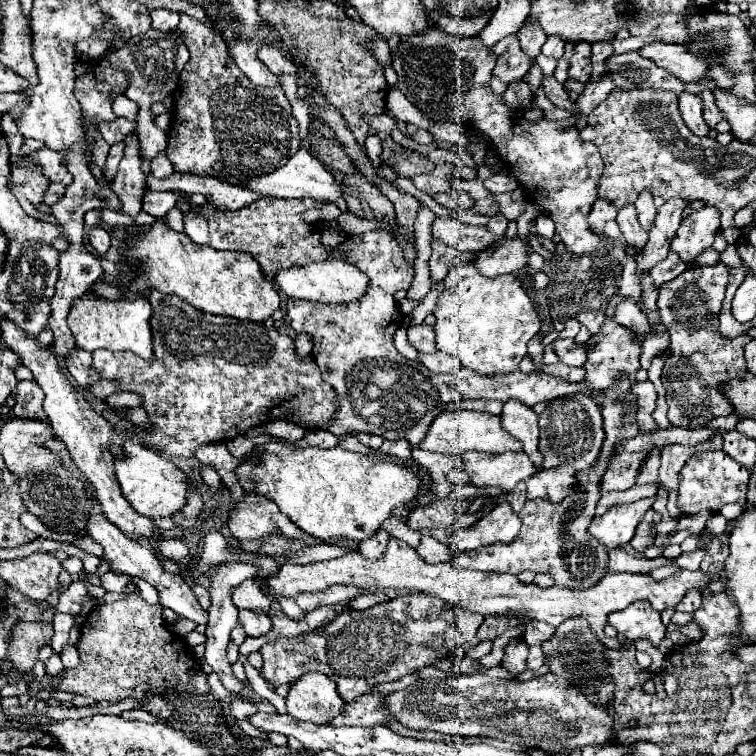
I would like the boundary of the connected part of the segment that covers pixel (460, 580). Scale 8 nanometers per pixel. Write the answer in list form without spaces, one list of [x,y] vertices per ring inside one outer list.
[[[390,539],[388,551],[384,553],[382,559],[368,561],[364,559],[358,551],[348,553],[340,559],[330,559],[330,561],[318,561],[318,563],[308,563],[308,565],[292,565],[286,563],[280,567],[280,571],[266,579],[262,593],[268,595],[274,603],[278,603],[282,597],[296,597],[298,593],[318,593],[328,589],[330,585],[354,585],[360,589],[412,589],[412,591],[422,591],[434,597],[444,599],[446,603],[460,605],[464,609],[470,609],[480,615],[516,615],[516,617],[528,617],[528,619],[538,619],[546,621],[552,627],[560,625],[566,617],[572,615],[582,615],[588,619],[592,631],[600,639],[604,647],[618,647],[620,641],[608,639],[604,635],[604,625],[608,621],[608,615],[612,611],[620,611],[628,607],[634,601],[650,601],[654,609],[664,611],[666,607],[674,607],[684,593],[690,587],[704,587],[708,583],[708,575],[702,571],[680,571],[678,575],[672,575],[662,581],[654,581],[650,575],[640,575],[640,573],[608,573],[598,585],[594,585],[588,591],[574,593],[570,589],[552,585],[552,587],[538,587],[534,583],[520,583],[516,575],[498,575],[498,573],[486,573],[486,571],[464,571],[454,567],[450,561],[428,565],[424,563],[416,549],[408,547],[402,541]]]

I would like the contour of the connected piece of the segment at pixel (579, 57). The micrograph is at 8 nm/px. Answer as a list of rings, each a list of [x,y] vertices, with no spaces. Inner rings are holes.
[[[580,41],[576,45],[574,57],[570,59],[570,69],[568,69],[570,79],[580,81],[580,83],[588,83],[590,73],[592,73],[592,63],[590,63],[592,53],[590,53],[590,49],[592,49],[592,45],[586,43],[586,41]]]

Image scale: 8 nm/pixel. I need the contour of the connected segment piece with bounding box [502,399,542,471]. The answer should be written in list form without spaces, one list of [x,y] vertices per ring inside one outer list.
[[[512,399],[504,403],[502,427],[522,443],[524,453],[536,463],[536,469],[540,471],[542,453],[538,451],[538,439],[540,439],[538,437],[538,415],[530,407]]]

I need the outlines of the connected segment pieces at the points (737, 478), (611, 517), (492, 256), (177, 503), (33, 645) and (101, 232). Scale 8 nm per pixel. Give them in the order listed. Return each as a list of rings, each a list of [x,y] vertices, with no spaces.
[[[706,451],[698,453],[680,471],[680,497],[678,507],[686,515],[694,515],[698,511],[710,509],[718,513],[728,503],[746,505],[746,491],[748,491],[748,479],[750,471],[746,471],[742,465],[738,465],[732,457],[728,457],[724,451]]]
[[[654,497],[640,499],[636,503],[622,505],[622,507],[612,507],[604,515],[594,517],[588,533],[594,539],[598,539],[608,551],[620,549],[620,547],[630,543],[636,525],[640,523],[646,509],[652,507],[652,503],[654,503]]]
[[[520,239],[496,243],[494,247],[486,249],[474,259],[476,269],[490,279],[506,273],[516,273],[526,263],[528,263],[528,253],[526,253],[526,245]]]
[[[126,441],[126,457],[116,459],[114,463],[116,479],[120,483],[124,499],[132,505],[132,509],[146,517],[170,517],[174,511],[182,509],[186,503],[186,475],[180,471],[168,457],[156,455],[154,451]]]
[[[16,621],[10,633],[8,641],[8,653],[6,659],[12,663],[12,669],[18,673],[30,673],[38,651],[48,645],[48,641],[54,635],[52,623],[28,623],[28,621]]]
[[[96,225],[96,227],[90,229],[88,241],[90,241],[90,245],[94,247],[94,251],[98,255],[104,255],[108,251],[108,247],[110,247],[110,233],[102,225]]]

